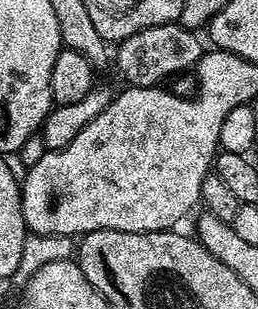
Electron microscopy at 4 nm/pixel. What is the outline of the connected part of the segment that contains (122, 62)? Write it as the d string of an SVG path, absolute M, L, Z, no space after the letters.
M179 22L163 23L162 25L154 25L142 29L138 33L134 33L130 37L119 40L117 49L114 51L114 63L116 59L116 67L124 74L124 83L133 87L154 87L163 84L167 75L176 75L179 71L195 68L200 56L204 54L205 44L200 44L200 39L195 30L180 26Z

